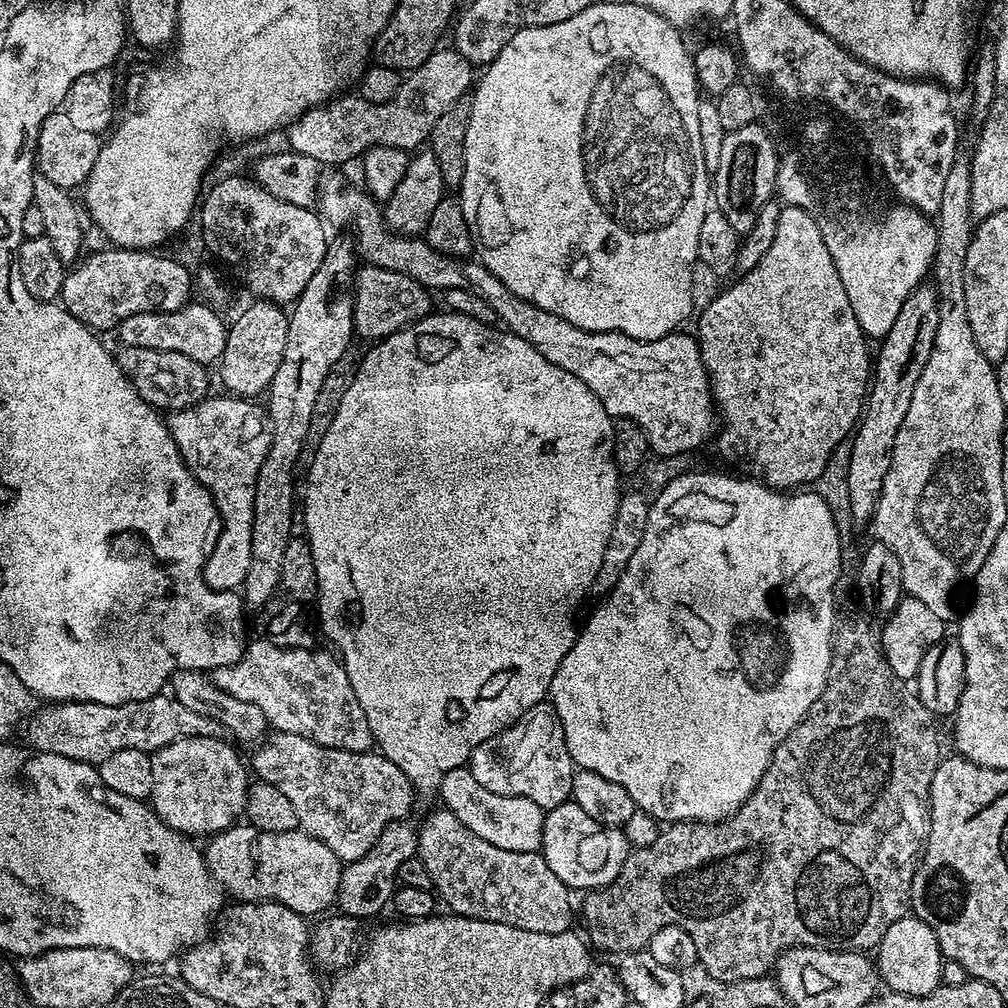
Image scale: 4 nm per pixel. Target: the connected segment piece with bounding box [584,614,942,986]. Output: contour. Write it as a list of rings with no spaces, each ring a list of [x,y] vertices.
[[[844,614],[837,619],[835,629],[832,634],[832,661],[830,662],[830,670],[828,671],[828,684],[822,690],[820,697],[814,702],[814,706],[810,706],[810,710],[804,716],[802,722],[798,722],[798,726],[794,726],[794,730],[790,730],[790,734],[786,734],[786,738],[776,749],[772,755],[772,760],[766,766],[766,770],[762,774],[762,778],[758,782],[758,786],[750,794],[750,798],[746,798],[746,802],[738,809],[731,818],[726,820],[718,820],[715,822],[705,822],[703,820],[682,820],[679,824],[668,824],[665,832],[653,842],[649,848],[640,848],[629,851],[626,862],[622,866],[622,870],[618,874],[618,878],[614,878],[614,882],[610,882],[605,888],[597,888],[589,891],[588,896],[584,900],[584,924],[588,927],[586,931],[586,940],[593,949],[601,948],[604,952],[616,952],[615,954],[623,954],[626,952],[639,952],[647,949],[650,938],[654,938],[654,934],[658,934],[658,930],[662,930],[662,926],[678,926],[682,930],[686,930],[686,934],[690,934],[690,938],[694,938],[694,946],[696,947],[696,958],[700,967],[704,968],[714,978],[718,978],[723,984],[733,986],[739,985],[739,980],[756,980],[759,976],[764,976],[773,971],[776,966],[776,960],[782,952],[787,952],[790,948],[825,948],[826,950],[838,950],[839,952],[863,952],[875,949],[879,944],[882,934],[886,934],[886,930],[890,930],[890,926],[894,926],[894,922],[898,922],[898,918],[906,915],[910,908],[910,897],[912,895],[912,879],[916,873],[917,857],[921,855],[922,849],[928,838],[928,795],[930,794],[930,782],[934,778],[934,770],[942,759],[942,751],[940,752],[940,736],[936,733],[937,717],[933,716],[930,710],[926,710],[926,706],[920,704],[920,697],[905,681],[898,678],[898,674],[894,674],[894,670],[890,670],[890,662],[884,659],[884,650],[880,646],[877,633],[872,633],[872,628],[863,620],[865,617],[860,614]]]

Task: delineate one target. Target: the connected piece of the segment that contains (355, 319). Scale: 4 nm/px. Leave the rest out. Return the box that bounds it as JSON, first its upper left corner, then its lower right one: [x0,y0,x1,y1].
[352,267,433,335]

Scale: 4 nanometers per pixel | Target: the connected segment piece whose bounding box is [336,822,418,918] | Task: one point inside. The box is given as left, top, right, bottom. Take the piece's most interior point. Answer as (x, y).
(366, 885)

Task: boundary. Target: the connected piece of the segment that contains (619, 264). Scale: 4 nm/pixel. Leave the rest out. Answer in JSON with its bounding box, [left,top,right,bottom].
[458,2,710,340]

